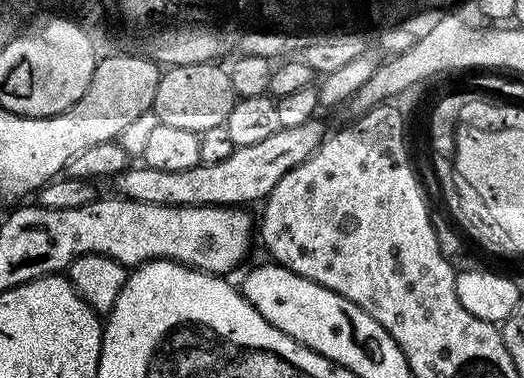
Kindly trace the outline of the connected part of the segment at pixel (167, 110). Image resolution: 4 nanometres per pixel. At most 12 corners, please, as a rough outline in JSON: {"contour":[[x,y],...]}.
{"contour":[[169,66],[152,111],[160,124],[202,133],[238,101],[227,69]]}

